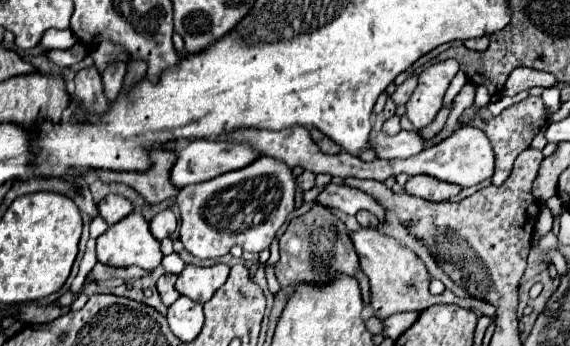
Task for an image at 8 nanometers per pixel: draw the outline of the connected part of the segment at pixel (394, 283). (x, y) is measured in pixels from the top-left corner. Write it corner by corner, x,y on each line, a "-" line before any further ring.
362,228
358,232
348,232
350,240
354,242
354,250
360,258
360,268
370,280
370,292
372,292
372,308
376,318
388,318
396,312
410,312
410,310
424,310
432,304
455,304
462,308
476,308
484,315
495,318
496,308
484,300
472,297
459,298
450,290
446,290
440,296
434,296
429,292
430,275
422,260
406,246
398,244
394,238
382,234
374,228

